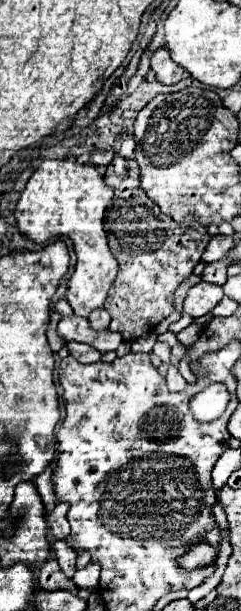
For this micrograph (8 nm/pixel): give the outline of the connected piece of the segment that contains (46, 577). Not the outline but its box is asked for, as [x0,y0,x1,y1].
[38,560,78,592]

